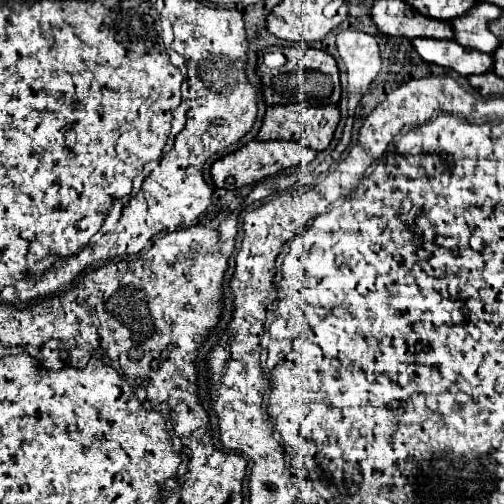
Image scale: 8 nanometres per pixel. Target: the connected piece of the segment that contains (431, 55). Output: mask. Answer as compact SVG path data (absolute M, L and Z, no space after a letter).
M412 40L414 50L432 64L450 68L458 72L460 76L470 76L470 74L484 74L492 70L492 56L464 48L456 40Z

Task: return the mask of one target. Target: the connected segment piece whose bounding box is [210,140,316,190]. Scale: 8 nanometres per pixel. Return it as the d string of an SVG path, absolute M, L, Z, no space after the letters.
M252 140L246 146L242 146L240 150L226 154L224 158L216 160L210 168L210 174L212 174L212 180L218 188L236 190L236 188L254 184L266 176L278 174L284 168L294 168L296 164L308 164L310 160L314 160L314 156L316 156L314 150L306 148L304 144L292 142L292 140L290 142L258 142L258 140Z

